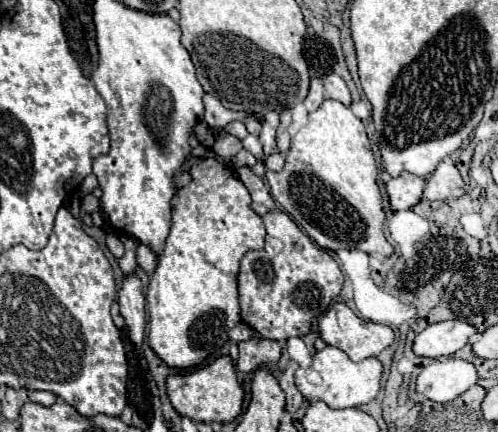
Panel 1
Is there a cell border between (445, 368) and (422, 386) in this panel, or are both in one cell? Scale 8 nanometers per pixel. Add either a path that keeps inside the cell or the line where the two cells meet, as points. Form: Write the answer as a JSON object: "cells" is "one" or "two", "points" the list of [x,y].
{"cells":"one","points":[[432,377]]}

